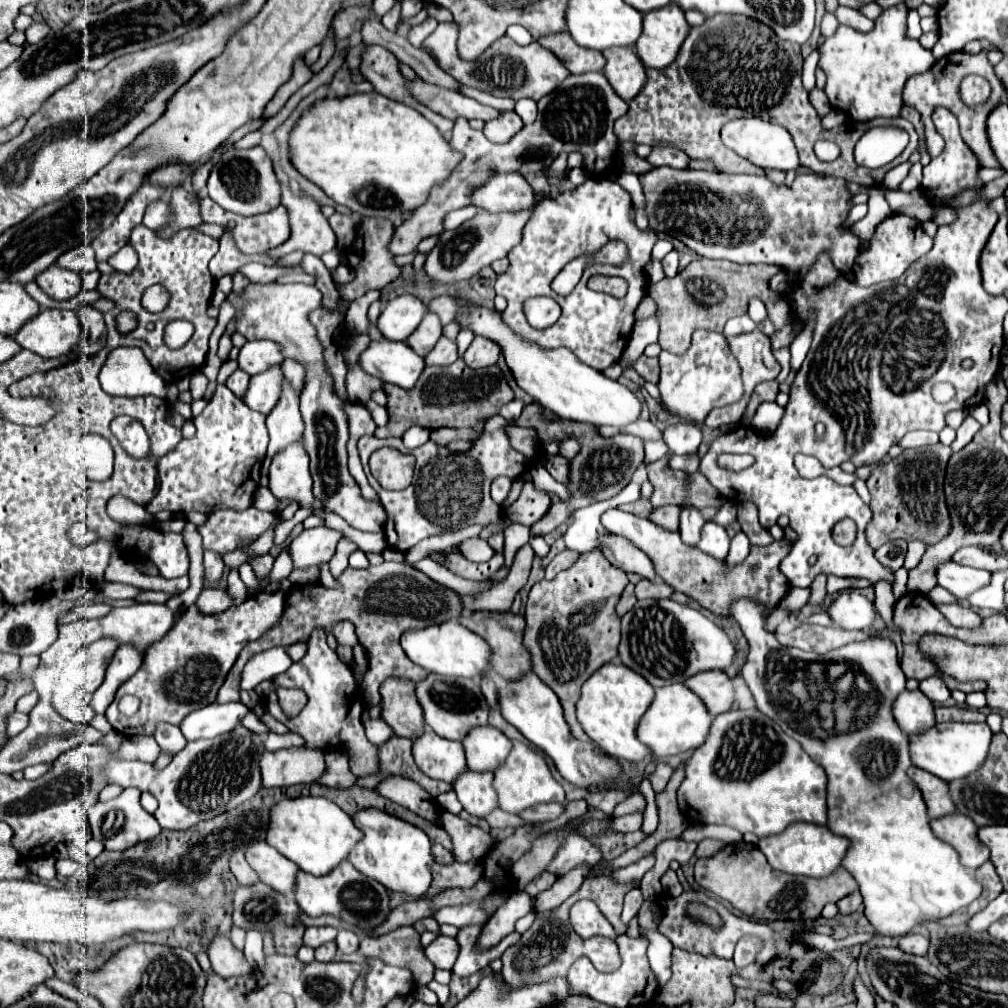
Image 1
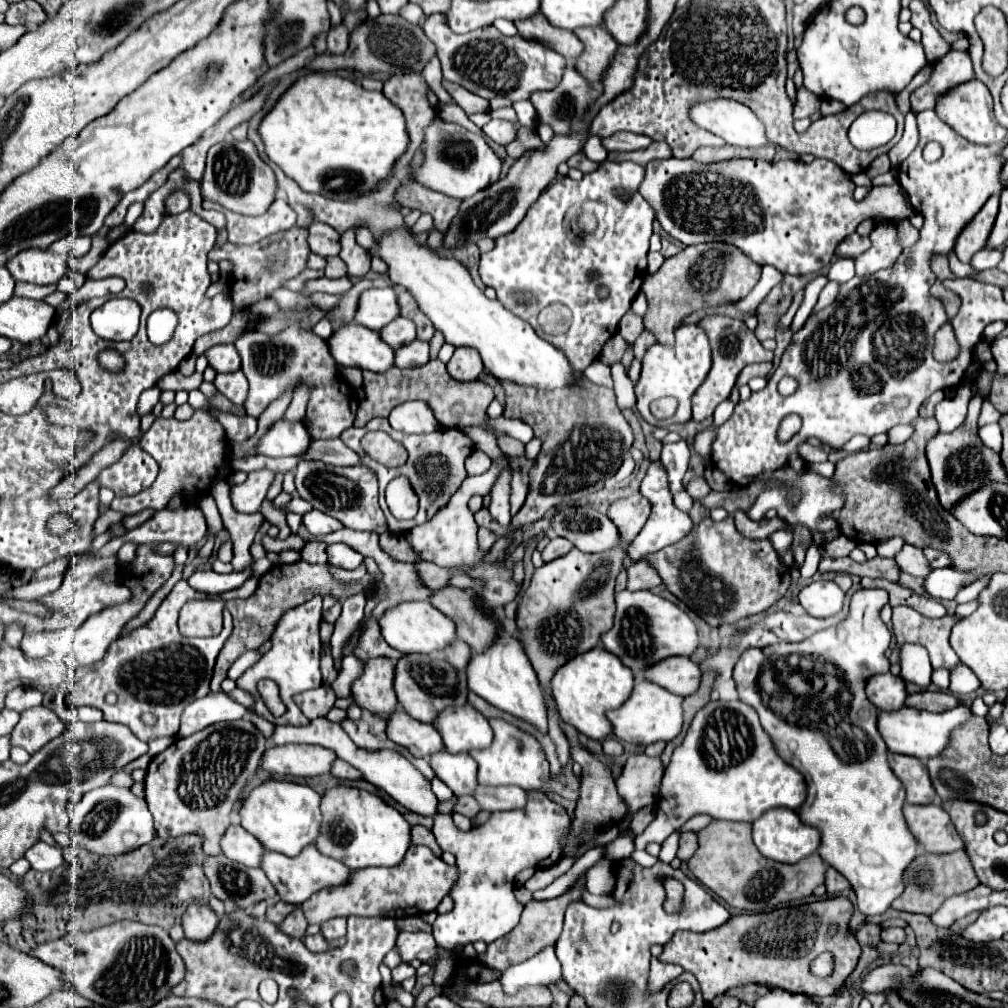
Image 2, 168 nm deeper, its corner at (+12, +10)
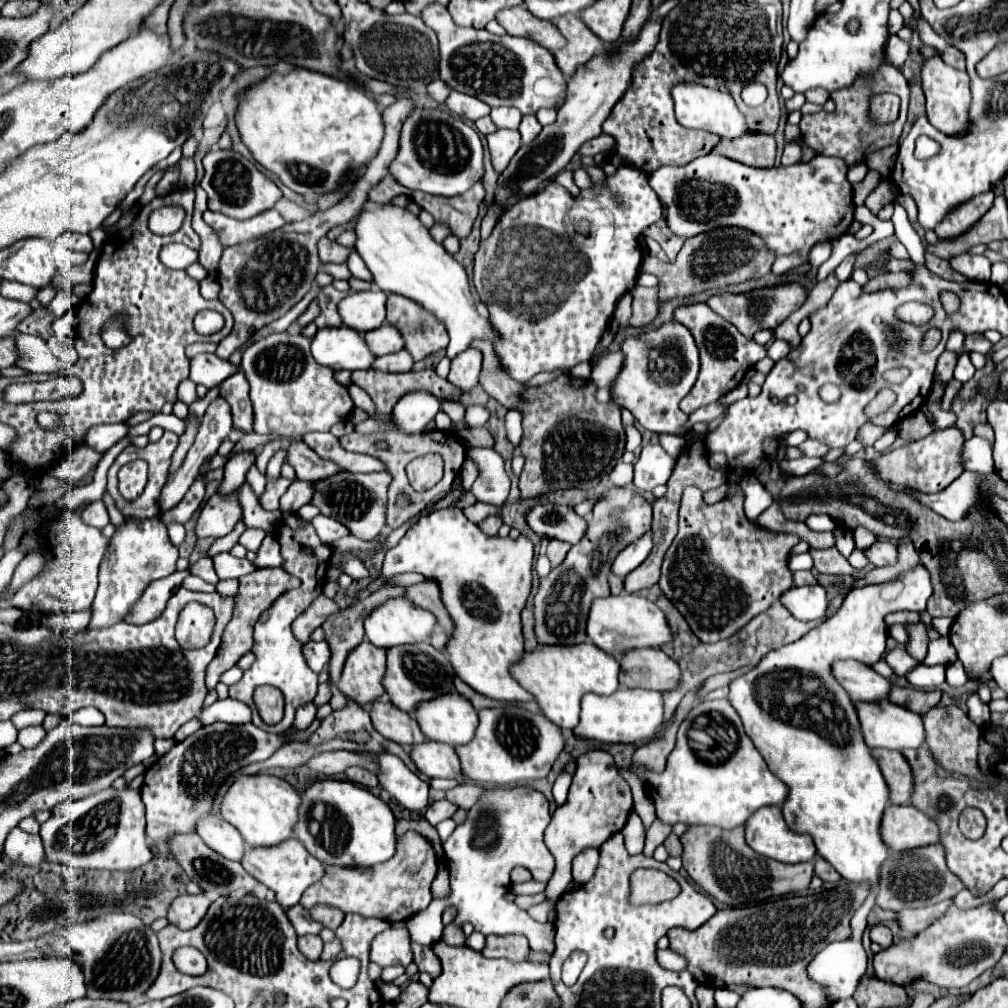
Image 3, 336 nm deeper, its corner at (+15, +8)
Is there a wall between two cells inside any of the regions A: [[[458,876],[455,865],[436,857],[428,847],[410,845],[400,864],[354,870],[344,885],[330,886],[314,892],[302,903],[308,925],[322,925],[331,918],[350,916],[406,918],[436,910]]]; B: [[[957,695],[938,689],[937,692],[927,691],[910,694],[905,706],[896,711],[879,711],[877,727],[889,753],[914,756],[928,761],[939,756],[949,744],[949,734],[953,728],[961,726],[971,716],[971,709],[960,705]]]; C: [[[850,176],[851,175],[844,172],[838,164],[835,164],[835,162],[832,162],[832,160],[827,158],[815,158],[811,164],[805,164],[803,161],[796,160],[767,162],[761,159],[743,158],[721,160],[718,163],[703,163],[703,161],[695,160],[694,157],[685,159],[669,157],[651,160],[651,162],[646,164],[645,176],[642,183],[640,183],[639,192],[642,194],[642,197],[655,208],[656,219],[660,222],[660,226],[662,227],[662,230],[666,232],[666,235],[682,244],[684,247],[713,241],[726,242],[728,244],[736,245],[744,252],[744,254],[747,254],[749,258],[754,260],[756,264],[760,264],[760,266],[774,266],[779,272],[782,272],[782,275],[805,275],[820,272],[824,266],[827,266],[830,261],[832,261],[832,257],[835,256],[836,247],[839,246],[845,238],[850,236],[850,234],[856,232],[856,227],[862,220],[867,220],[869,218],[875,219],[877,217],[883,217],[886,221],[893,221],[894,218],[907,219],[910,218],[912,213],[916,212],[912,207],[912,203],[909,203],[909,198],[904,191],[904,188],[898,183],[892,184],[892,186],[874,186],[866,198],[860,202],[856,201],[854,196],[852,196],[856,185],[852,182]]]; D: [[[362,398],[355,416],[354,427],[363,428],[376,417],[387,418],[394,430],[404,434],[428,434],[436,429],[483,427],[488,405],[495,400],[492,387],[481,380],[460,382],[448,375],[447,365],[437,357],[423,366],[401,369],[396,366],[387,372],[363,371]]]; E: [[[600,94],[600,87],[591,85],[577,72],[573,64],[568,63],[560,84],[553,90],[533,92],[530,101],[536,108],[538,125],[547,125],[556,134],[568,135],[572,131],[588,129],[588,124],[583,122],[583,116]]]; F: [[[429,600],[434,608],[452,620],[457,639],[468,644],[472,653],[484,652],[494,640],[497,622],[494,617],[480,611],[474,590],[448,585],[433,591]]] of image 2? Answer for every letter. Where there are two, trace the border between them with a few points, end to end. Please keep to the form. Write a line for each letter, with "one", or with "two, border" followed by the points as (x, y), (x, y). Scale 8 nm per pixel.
A: one
B: two, border (959, 704), (938, 712), (905, 705)
C: one
D: two, border (388, 418), (389, 412), (399, 403), (420, 400), (431, 408), (433, 416), (441, 426)
E: one
F: one

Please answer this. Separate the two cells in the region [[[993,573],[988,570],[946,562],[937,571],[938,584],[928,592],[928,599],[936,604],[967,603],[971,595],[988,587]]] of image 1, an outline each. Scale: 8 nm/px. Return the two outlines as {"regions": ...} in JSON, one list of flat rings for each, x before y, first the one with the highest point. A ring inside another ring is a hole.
{"regions":[[[946,562,937,571,937,586,941,586,958,598,959,602,967,603,971,595,988,587,993,573,988,570,964,566,956,562]],[[937,585,933,588,933,590,930,590,927,595,928,599,931,600,934,605,960,603,954,594,951,594,951,592,948,592,948,590,945,590,944,588,941,588,941,586]]]}

